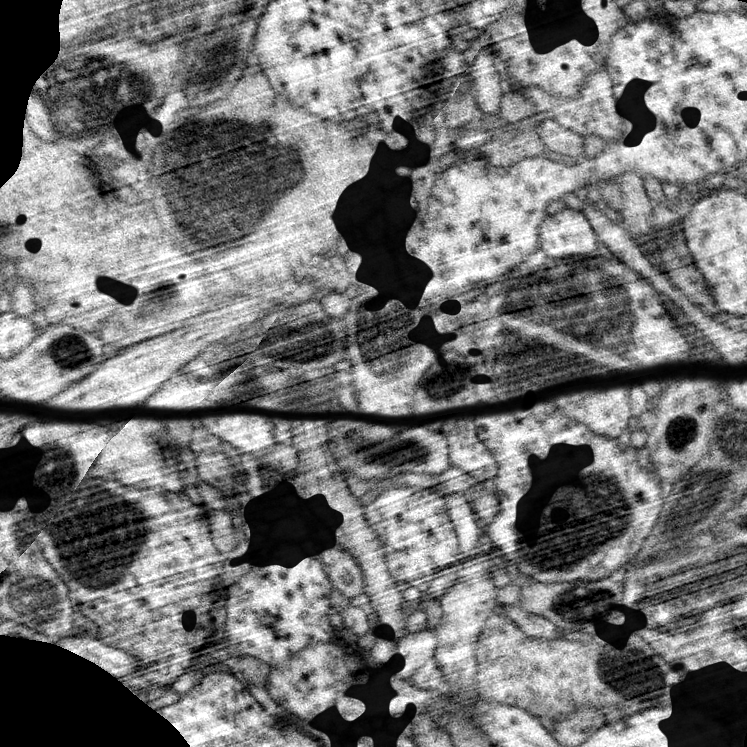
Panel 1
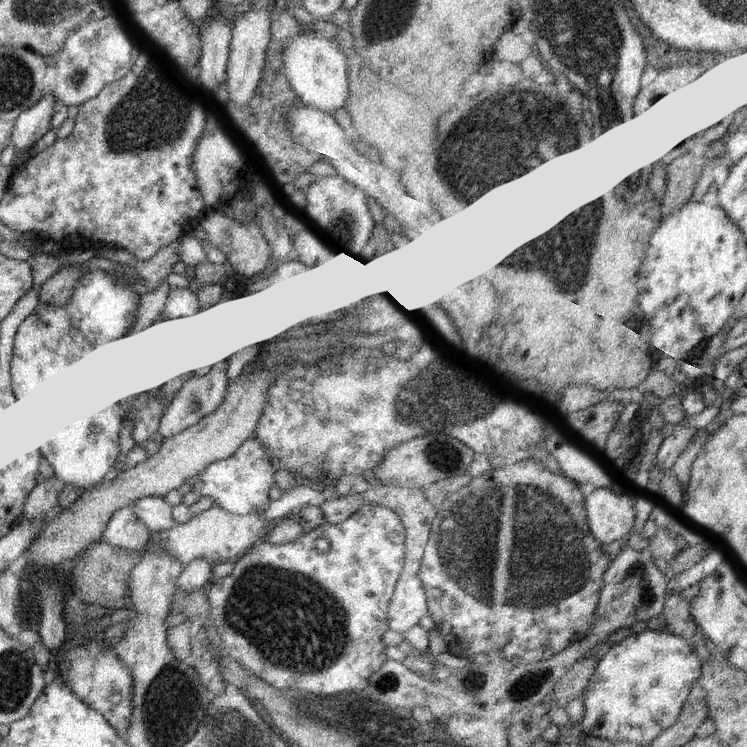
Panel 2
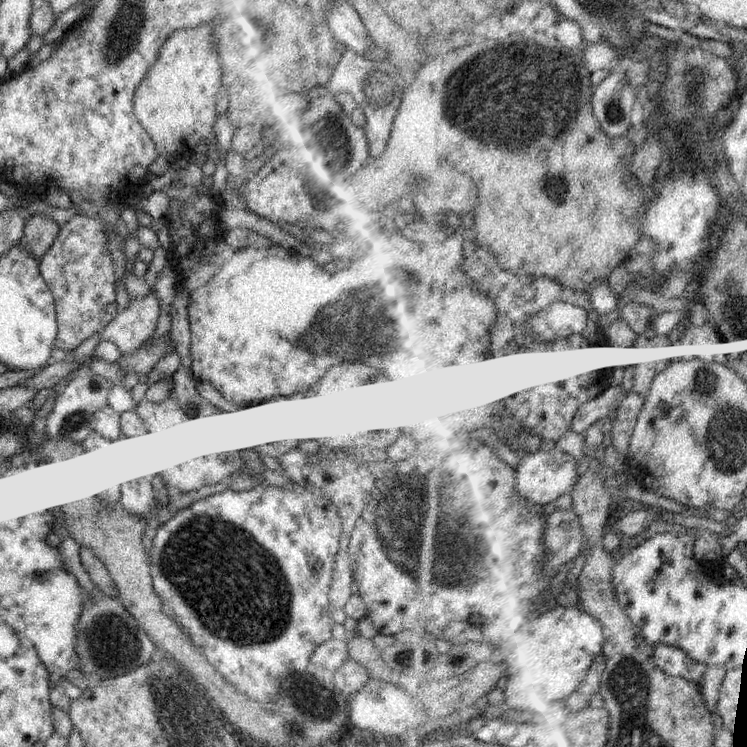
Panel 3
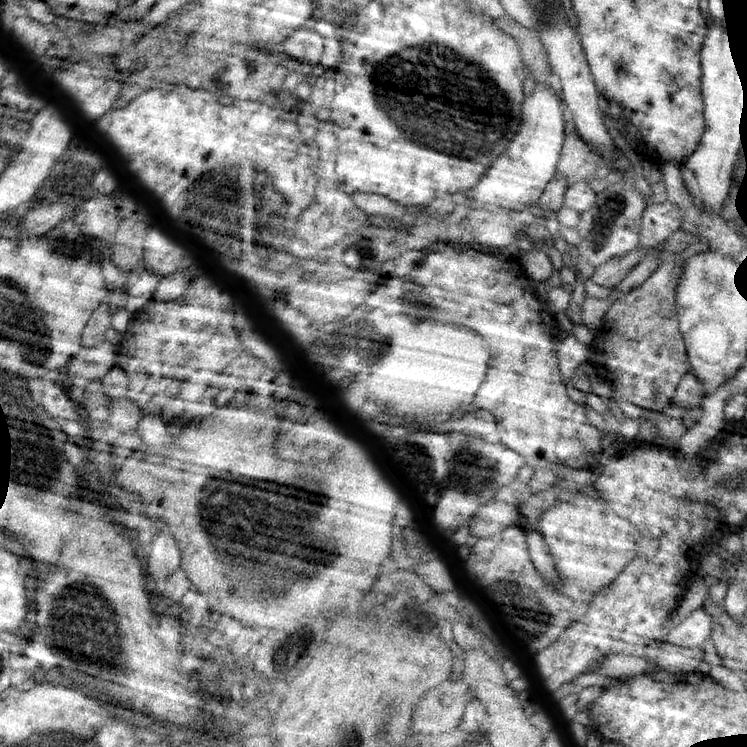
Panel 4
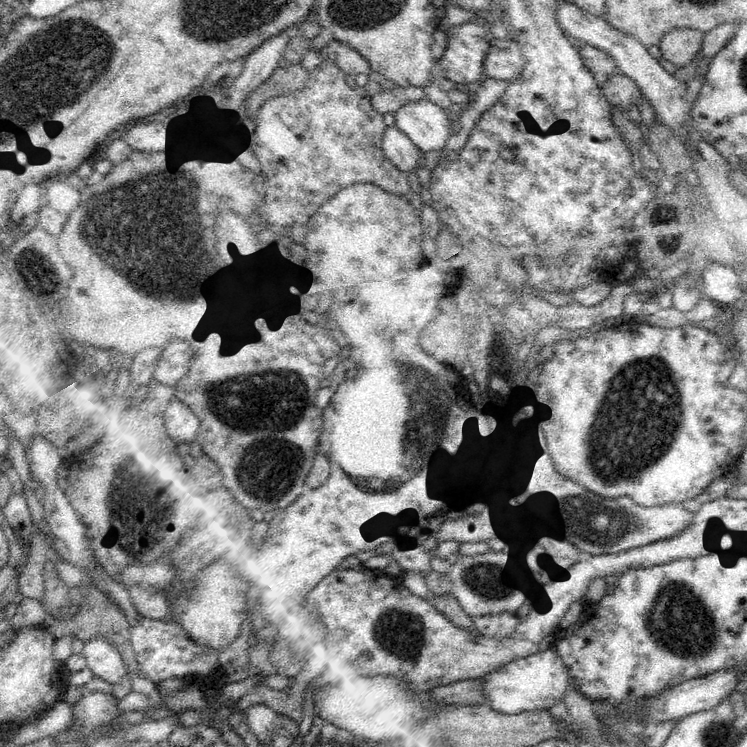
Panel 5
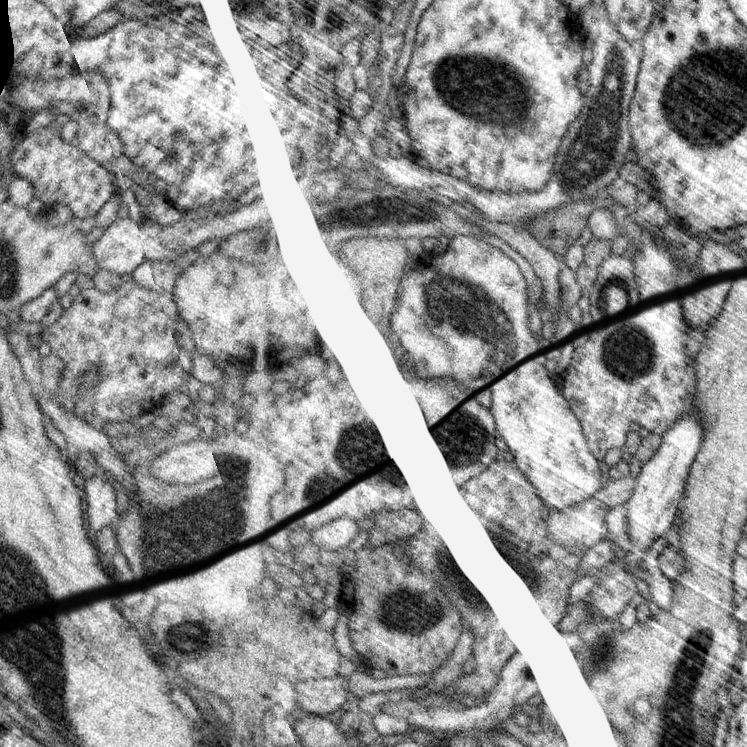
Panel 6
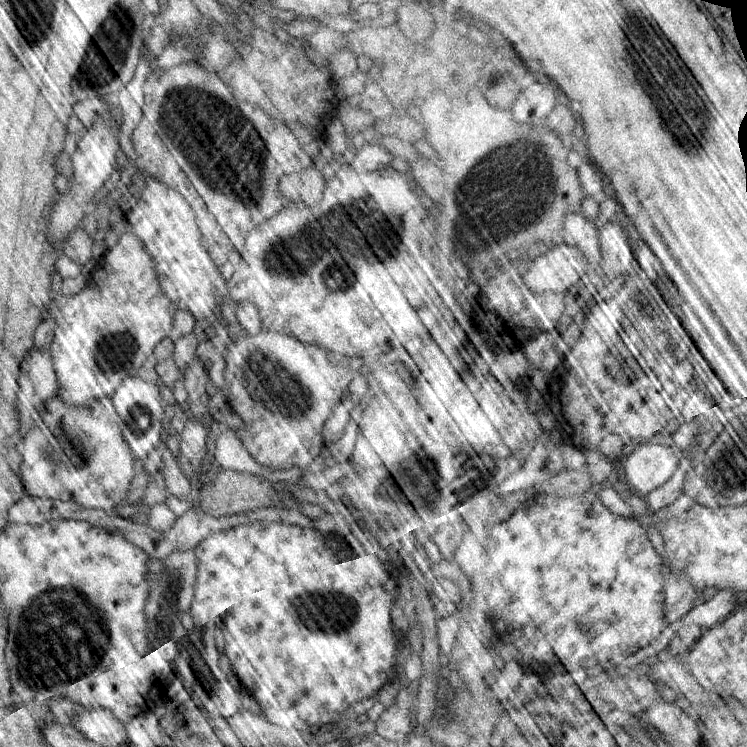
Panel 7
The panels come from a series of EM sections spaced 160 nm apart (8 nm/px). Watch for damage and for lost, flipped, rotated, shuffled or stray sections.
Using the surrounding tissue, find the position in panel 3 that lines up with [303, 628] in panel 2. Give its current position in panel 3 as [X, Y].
[239, 593]

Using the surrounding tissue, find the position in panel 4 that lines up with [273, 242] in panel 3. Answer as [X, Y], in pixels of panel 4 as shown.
[450, 418]

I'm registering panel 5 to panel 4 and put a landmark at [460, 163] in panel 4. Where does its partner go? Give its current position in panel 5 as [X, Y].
[570, 447]

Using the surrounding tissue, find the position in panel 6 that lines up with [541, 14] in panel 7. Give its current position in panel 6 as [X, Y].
[138, 693]

